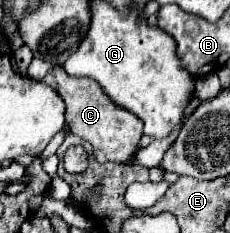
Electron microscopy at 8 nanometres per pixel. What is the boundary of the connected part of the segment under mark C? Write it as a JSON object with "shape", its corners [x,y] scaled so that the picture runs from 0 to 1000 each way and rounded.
{"shape":[[[230,288],[196,330],[187,356],[230,373],[291,451],[291,536],[300,571],[370,597],[404,631],[404,665],[430,700],[500,691],[500,700],[561,700],[570,674],[596,657],[596,614],[622,579],[622,528],[552,468],[500,451],[404,339],[335,339],[291,322],[274,288]]]}

